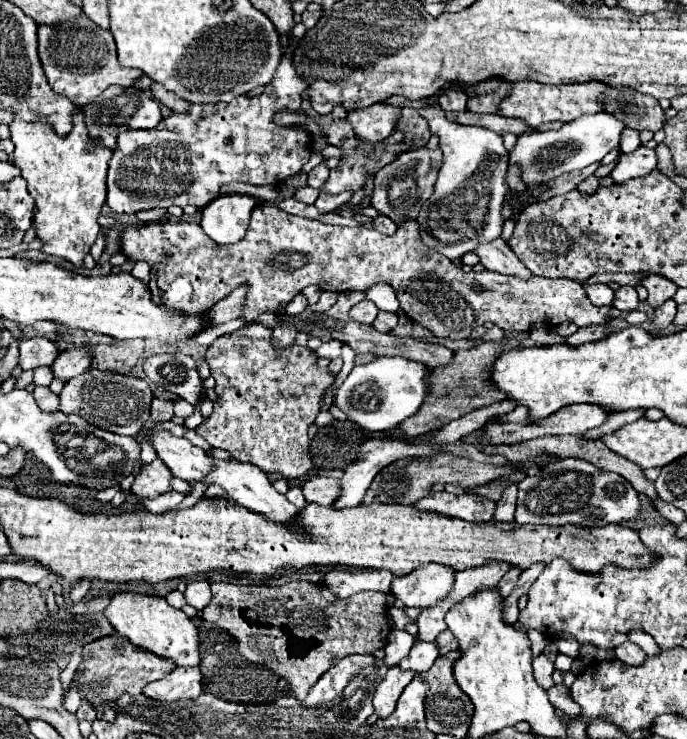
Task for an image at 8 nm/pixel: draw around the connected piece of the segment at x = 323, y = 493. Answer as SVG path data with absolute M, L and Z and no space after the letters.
M312 477L302 485L304 499L320 507L330 507L338 497L338 479L330 477Z

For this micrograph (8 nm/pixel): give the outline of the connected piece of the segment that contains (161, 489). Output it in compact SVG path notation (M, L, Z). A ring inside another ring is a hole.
M154 459L148 467L142 467L140 473L134 477L132 493L138 499L156 499L170 489L170 479L172 475L168 467L160 459Z

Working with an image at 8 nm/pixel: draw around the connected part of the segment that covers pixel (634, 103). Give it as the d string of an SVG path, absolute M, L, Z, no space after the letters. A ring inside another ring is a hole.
M610 87L610 95L606 95L606 111L636 131L658 131L666 123L666 115L658 101L638 91Z

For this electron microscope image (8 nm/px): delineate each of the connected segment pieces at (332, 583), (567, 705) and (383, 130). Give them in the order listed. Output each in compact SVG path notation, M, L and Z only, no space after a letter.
M332 569L326 573L326 585L334 595L346 599L346 597L360 593L360 591L388 593L392 577L394 575L386 569L372 569L372 571Z
M564 684L554 685L552 689L548 691L548 695L550 695L550 703L552 703L558 711L562 711L562 713L566 713L566 715L572 715L572 719L582 715L582 713L580 713L580 707L572 701L570 691L568 691L568 687Z
M374 103L366 109L350 111L346 121L354 127L356 135L362 141L380 143L384 141L394 129L400 119L400 109L386 105L386 103Z

